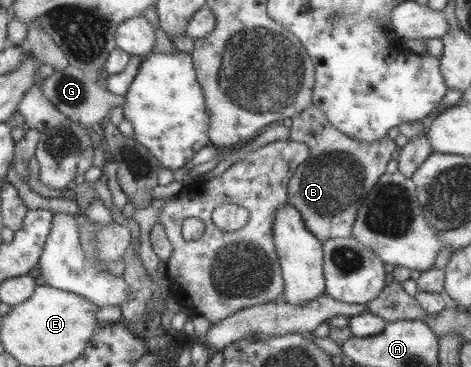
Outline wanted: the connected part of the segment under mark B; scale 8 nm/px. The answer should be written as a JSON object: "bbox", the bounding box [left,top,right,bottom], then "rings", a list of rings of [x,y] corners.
{"bbox":[288,106,398,243],"rings":[[[309,106],[291,120],[288,140],[306,145],[309,157],[288,179],[289,205],[300,213],[306,229],[320,243],[330,238],[351,237],[358,206],[386,171],[392,151],[398,148],[387,134],[373,143],[359,143],[338,132],[318,107]]]}

